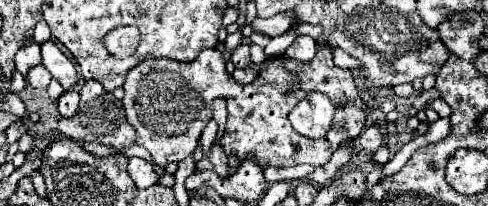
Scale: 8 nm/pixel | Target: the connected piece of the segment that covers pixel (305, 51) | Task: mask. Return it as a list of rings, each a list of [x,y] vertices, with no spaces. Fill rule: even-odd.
[[[297,37],[293,45],[285,51],[287,57],[297,59],[297,61],[309,61],[315,57],[315,39],[313,37]]]

